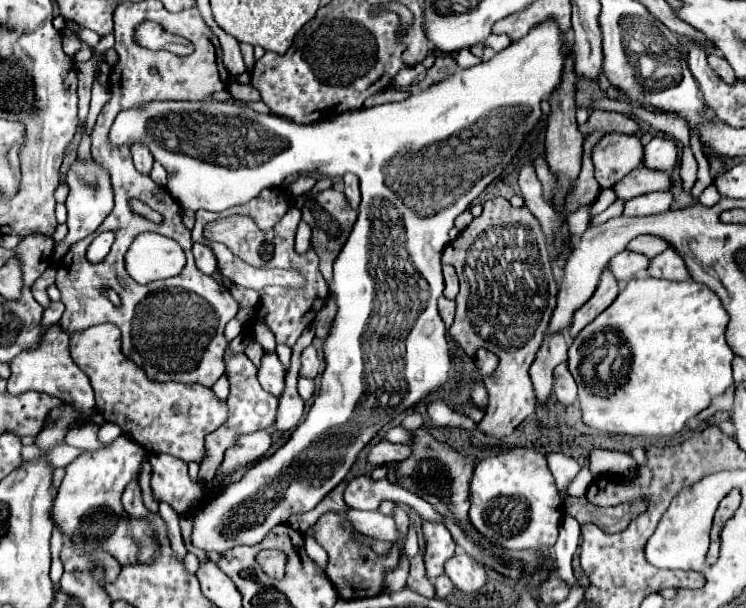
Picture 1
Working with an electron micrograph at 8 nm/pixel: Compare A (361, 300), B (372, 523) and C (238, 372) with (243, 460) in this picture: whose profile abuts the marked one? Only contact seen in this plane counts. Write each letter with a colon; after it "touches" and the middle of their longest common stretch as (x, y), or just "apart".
A: touches (255, 462)
B: apart
C: touches (236, 443)

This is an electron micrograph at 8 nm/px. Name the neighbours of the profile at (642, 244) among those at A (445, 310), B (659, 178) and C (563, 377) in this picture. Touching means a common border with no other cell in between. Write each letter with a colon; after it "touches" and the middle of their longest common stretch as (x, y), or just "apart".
A: apart
B: apart
C: apart

